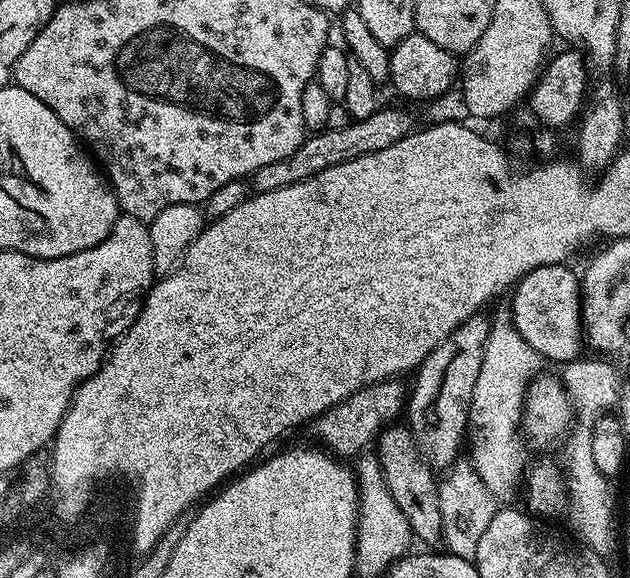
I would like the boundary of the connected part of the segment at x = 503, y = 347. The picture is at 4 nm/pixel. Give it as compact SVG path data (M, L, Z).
M508 306L499 308L497 316L492 316L491 319L487 349L483 357L483 369L479 369L479 381L475 381L473 403L469 407L471 430L467 435L468 446L473 446L471 466L479 473L479 477L495 497L509 495L516 487L518 490L522 486L523 476L527 471L527 462L525 463L527 443L523 438L521 413L525 410L525 391L534 375L538 374L540 367L537 366L542 366L542 363L541 356L535 353L535 349L531 349L531 345L527 345L527 341L523 341L519 329L515 329L512 310Z

